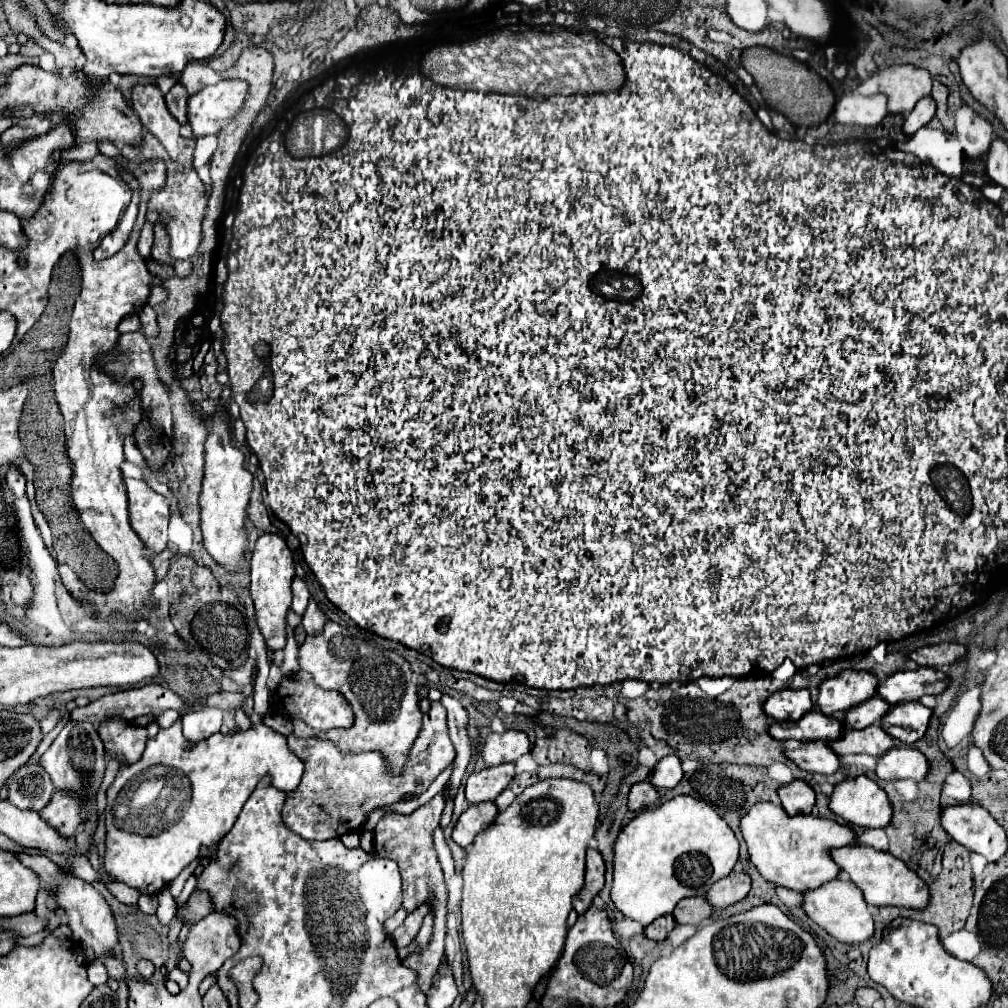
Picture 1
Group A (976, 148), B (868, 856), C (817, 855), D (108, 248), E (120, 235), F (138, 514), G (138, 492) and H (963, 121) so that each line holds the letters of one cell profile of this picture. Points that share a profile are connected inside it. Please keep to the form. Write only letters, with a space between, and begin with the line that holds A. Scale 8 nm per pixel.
A H
B
C
D E
F G

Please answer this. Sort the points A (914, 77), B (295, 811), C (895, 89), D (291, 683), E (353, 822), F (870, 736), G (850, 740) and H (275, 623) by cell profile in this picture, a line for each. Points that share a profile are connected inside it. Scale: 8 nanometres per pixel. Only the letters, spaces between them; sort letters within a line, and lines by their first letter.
A C
B E
D
F G
H

